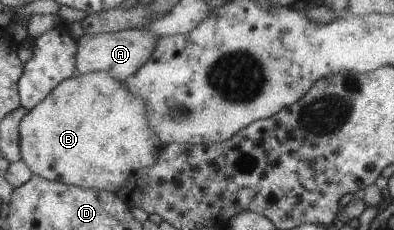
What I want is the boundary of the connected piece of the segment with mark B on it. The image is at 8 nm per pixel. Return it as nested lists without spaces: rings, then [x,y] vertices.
[[[106,72],[76,74],[61,80],[22,117],[18,146],[33,175],[46,180],[116,195],[126,178],[152,166],[163,147],[150,130],[145,103]]]

